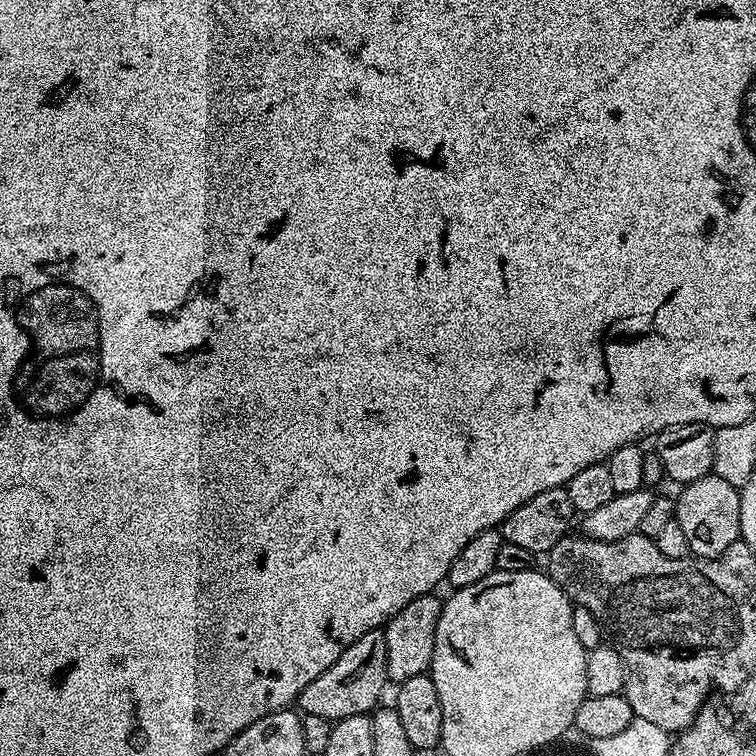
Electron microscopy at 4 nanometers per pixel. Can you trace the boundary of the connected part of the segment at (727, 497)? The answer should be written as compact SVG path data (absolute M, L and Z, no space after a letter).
M709 474L683 485L679 492L680 497L674 500L674 519L682 526L686 542L690 542L693 557L717 556L740 539L740 489L730 486L726 478Z

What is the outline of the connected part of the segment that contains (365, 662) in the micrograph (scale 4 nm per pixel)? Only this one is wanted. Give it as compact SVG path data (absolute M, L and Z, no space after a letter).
M383 631L362 634L358 642L354 642L330 666L330 670L322 670L314 682L302 690L298 708L304 716L318 714L318 718L326 718L333 722L342 718L350 718L354 714L369 715L381 703L380 695L384 692L384 684L389 683L386 670L386 638Z

